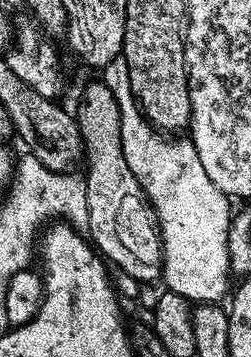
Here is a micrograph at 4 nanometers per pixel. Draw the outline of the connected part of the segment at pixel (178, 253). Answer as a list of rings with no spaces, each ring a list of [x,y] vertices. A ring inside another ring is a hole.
[[[122,57],[113,58],[107,66],[101,67],[100,80],[112,90],[119,105],[124,160],[153,207],[161,231],[160,278],[166,281],[165,289],[184,296],[191,304],[221,303],[221,298],[225,299],[231,289],[232,279],[228,252],[231,199],[208,180],[208,172],[204,172],[204,164],[200,164],[200,156],[189,137],[167,136],[155,130],[142,115],[128,80],[128,64]]]

